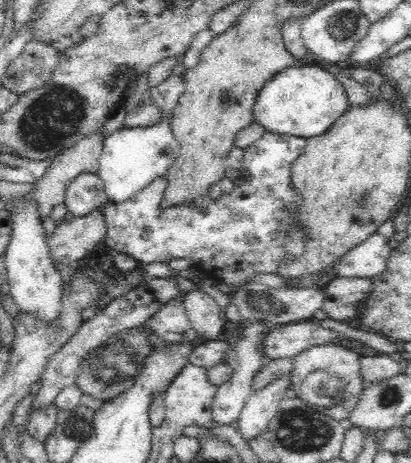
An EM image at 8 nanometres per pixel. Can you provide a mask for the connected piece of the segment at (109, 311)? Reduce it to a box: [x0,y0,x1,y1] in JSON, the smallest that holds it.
[19,277,184,433]

